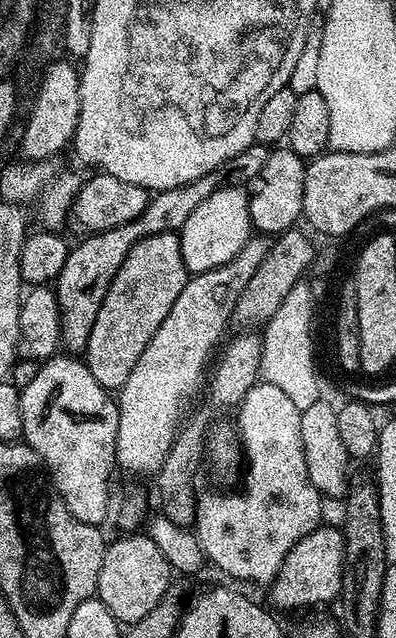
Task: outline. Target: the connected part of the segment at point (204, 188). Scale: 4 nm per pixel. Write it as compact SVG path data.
M252 143L236 158L215 172L204 174L204 178L196 178L196 182L188 182L179 188L153 193L144 214L132 222L124 222L124 226L116 226L112 230L91 232L83 235L83 240L71 247L68 258L64 262L64 270L60 270L56 281L56 295L60 310L60 344L67 353L85 353L88 337L92 335L92 326L96 323L96 314L100 314L100 306L112 286L112 278L116 278L116 270L124 266L124 258L128 258L128 250L136 246L138 240L152 234L165 232L181 233L184 222L217 188L227 184L230 186L246 186L256 179L260 170L264 170L264 162L268 162L271 149L265 144Z

